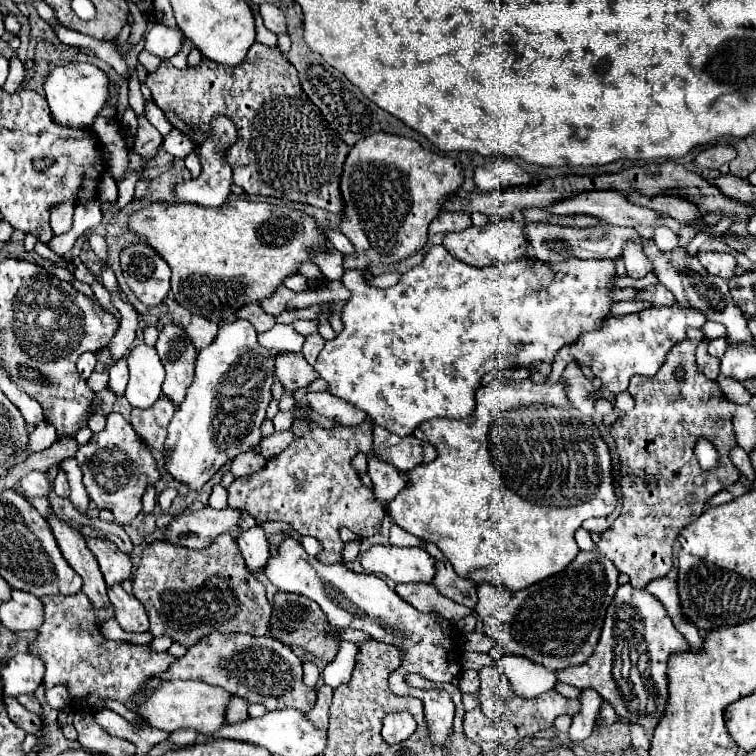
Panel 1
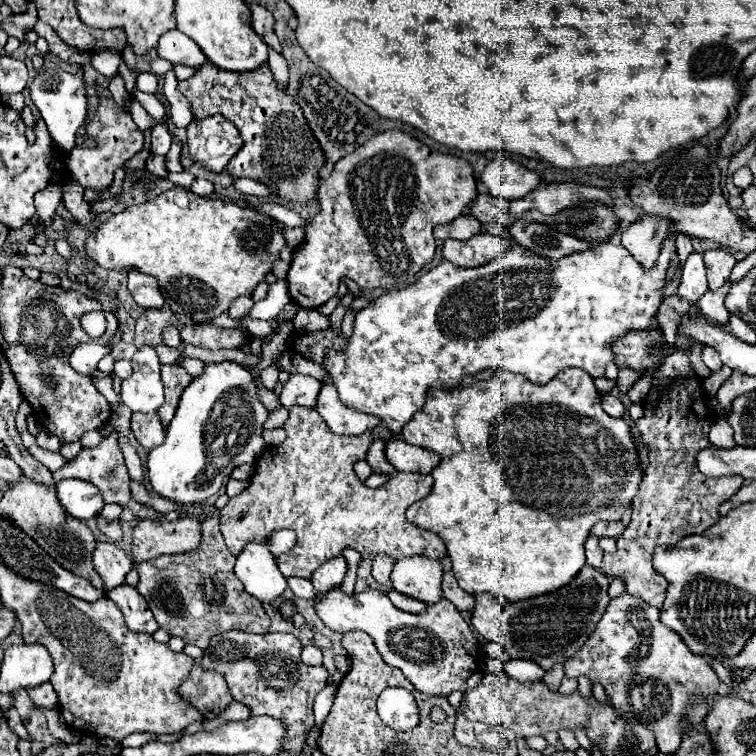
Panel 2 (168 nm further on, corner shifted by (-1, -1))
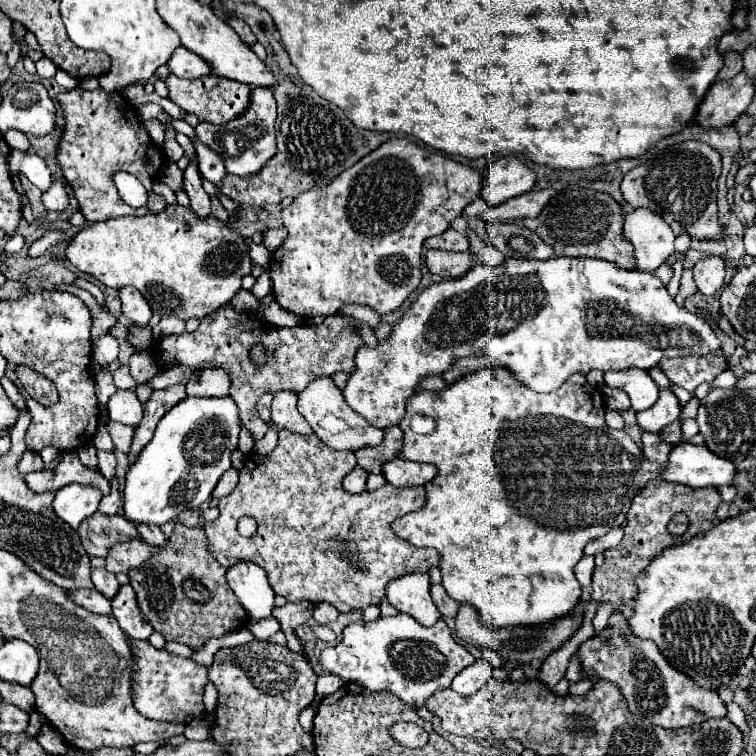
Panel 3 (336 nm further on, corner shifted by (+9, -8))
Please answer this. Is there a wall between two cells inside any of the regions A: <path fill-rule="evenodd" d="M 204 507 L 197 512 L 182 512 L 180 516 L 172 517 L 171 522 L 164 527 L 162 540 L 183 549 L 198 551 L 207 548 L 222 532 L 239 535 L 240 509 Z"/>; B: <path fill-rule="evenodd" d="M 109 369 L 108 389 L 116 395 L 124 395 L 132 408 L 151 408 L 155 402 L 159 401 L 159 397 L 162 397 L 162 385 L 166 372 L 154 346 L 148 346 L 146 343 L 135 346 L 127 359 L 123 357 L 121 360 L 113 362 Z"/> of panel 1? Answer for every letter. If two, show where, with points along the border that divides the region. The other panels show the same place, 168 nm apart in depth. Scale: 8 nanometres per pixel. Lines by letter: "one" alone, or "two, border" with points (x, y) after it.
A: one
B: two, border (127, 359), (129, 377), (123, 390), (124, 394)

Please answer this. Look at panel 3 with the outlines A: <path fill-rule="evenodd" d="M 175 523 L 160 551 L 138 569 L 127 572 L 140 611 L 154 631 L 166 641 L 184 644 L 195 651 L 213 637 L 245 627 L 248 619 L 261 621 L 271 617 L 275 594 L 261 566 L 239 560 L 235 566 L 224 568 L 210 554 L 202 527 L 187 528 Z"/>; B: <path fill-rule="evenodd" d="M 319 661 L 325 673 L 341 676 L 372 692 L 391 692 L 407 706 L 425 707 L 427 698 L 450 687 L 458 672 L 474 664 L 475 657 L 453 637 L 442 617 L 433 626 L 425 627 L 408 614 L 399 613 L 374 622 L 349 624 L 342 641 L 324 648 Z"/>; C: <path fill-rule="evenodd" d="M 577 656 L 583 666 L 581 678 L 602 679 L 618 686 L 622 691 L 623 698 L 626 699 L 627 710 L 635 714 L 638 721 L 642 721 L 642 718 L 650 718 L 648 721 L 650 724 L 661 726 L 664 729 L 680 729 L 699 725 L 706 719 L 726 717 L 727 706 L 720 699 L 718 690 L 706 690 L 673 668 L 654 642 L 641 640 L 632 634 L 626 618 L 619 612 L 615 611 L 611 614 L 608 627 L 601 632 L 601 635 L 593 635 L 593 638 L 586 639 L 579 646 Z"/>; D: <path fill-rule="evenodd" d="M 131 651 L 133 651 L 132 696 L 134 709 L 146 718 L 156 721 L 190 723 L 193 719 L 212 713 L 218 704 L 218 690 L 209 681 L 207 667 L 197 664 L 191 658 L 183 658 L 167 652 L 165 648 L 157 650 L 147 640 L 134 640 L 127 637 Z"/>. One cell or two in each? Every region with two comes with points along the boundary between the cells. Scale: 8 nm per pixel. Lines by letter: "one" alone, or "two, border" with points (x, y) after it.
A: two, border (227, 569), (225, 574), (226, 581), (249, 618)
B: one
C: one
D: two, border (209, 681), (204, 685), (201, 696), (205, 714)

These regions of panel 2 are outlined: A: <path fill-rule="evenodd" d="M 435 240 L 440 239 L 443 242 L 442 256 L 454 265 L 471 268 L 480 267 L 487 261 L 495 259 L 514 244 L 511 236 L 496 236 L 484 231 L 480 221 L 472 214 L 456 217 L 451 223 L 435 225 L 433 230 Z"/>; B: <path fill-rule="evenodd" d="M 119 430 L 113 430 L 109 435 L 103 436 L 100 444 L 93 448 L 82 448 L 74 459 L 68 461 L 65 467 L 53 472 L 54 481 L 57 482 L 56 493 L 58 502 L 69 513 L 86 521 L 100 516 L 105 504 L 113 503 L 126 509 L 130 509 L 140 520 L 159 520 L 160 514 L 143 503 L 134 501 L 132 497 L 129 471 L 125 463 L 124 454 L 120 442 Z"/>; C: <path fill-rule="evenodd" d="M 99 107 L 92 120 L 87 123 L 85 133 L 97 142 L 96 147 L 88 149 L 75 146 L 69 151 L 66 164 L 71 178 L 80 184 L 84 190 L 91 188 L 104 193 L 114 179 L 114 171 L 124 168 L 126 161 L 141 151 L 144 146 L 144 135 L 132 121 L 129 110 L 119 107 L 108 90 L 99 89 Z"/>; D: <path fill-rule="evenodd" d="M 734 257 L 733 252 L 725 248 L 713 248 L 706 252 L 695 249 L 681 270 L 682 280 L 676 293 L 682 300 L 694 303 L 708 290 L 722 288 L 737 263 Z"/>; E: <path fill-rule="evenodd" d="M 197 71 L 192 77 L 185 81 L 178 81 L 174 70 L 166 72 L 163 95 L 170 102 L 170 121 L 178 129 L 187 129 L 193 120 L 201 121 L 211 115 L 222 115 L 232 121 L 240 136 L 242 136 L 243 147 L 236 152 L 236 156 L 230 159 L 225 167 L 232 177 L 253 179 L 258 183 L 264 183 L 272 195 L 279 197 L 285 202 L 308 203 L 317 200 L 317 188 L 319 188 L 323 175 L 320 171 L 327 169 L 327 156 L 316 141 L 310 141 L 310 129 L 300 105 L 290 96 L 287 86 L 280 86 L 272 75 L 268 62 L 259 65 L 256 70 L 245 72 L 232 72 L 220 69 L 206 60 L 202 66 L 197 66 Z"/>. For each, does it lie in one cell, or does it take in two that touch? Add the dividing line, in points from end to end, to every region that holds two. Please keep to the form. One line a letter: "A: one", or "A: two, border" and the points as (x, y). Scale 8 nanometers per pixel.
A: two, border (483, 230), (466, 240), (454, 238), (443, 240)
B: two, border (57, 482), (62, 478), (68, 477), (87, 480), (99, 491), (100, 498), (104, 504)
C: one
D: two, border (703, 252), (702, 260), (709, 289)
E: two, border (178, 81), (177, 90), (189, 103), (193, 119)

